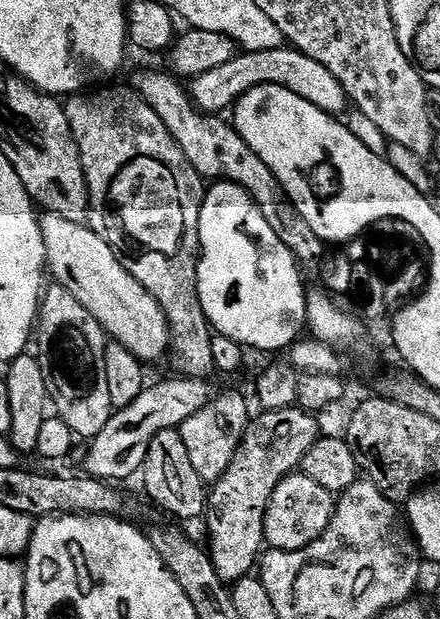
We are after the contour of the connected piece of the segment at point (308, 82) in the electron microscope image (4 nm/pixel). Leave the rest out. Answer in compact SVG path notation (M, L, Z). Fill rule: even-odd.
M289 45L267 51L242 51L232 61L219 65L209 73L200 73L200 77L189 80L188 83L190 98L203 113L226 113L222 111L228 110L243 97L257 92L254 91L257 87L283 87L286 90L283 92L308 101L312 107L327 111L335 117L341 116L348 107L346 91L340 81L336 81L336 77L332 77L332 73L328 73L328 69L320 65L320 61L312 61L312 57Z

